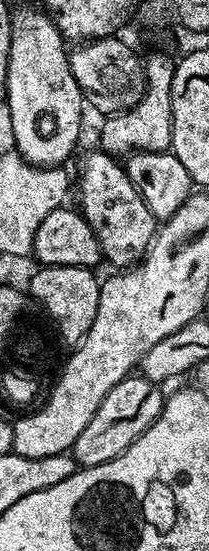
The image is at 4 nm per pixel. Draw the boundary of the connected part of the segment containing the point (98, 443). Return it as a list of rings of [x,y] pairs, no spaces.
[[[142,376],[124,378],[101,400],[101,404],[97,408],[97,412],[93,412],[89,424],[85,424],[85,428],[81,428],[81,434],[77,436],[77,440],[69,451],[70,457],[75,457],[79,461],[80,467],[96,466],[105,464],[121,452],[125,452],[125,448],[141,432],[145,432],[145,428],[149,428],[149,424],[153,424],[153,420],[163,411],[165,394],[164,391],[159,390],[162,389],[156,383],[150,382],[148,378]]]

